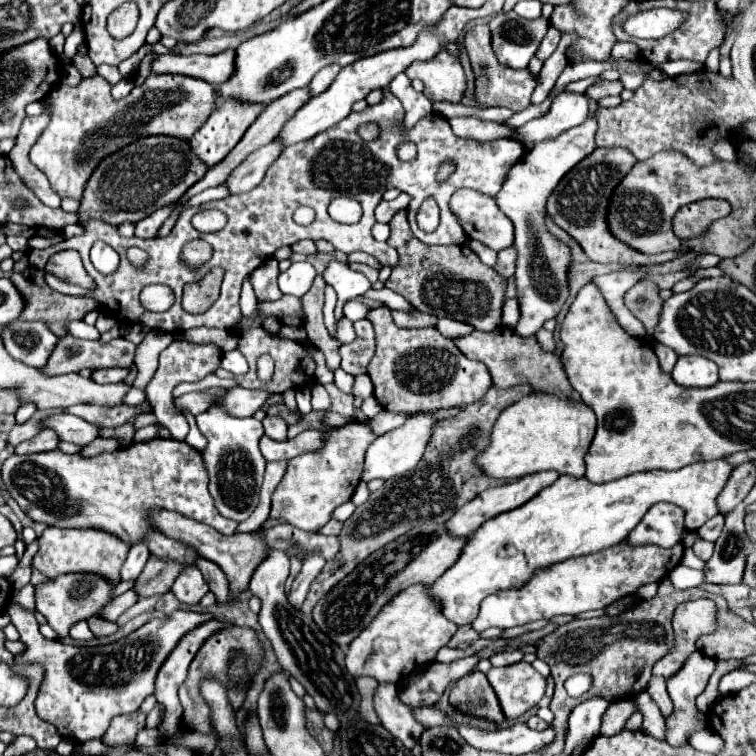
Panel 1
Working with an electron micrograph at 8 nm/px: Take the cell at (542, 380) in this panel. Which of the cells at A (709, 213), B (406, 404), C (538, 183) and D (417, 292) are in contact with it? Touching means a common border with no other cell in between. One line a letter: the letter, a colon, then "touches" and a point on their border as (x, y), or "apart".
A: apart
B: touches (473, 359)
C: touches (522, 335)
D: touches (487, 330)

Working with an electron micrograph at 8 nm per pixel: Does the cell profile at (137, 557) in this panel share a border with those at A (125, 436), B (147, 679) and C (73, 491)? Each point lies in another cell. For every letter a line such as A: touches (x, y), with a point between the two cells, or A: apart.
A: apart
B: apart
C: touches (144, 542)

